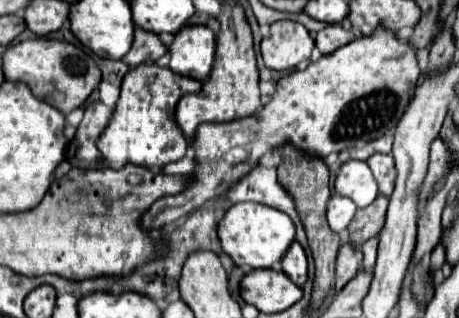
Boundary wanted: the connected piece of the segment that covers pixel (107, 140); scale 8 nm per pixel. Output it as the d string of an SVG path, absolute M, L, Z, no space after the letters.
M139 65L131 69L121 83L121 95L113 117L97 139L97 149L105 157L105 167L121 169L123 165L131 163L147 169L161 169L167 163L179 161L185 155L187 141L175 121L175 107L183 95L197 93L199 89L199 81L187 75L179 75L169 67Z

